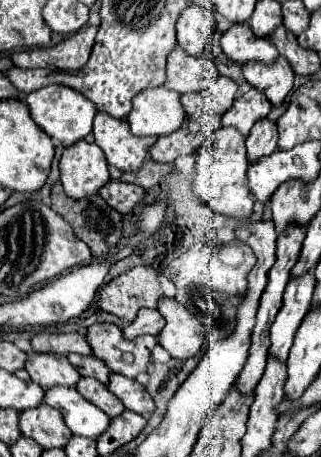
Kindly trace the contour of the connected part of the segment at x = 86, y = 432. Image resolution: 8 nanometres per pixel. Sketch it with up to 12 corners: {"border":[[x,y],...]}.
{"border":[[51,386],[43,402],[73,434],[99,438],[109,416],[75,388]]}

